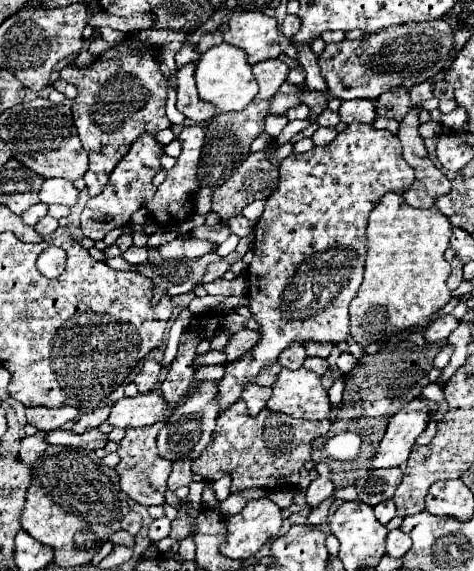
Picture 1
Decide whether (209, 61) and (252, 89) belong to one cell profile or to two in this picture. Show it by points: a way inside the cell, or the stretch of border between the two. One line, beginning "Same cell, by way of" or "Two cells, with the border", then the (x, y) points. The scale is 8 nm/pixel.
Same cell, by way of (244, 92)

